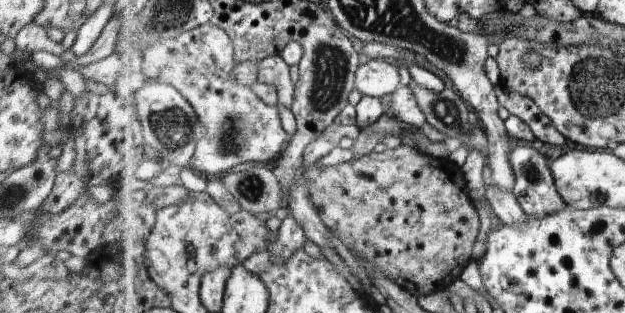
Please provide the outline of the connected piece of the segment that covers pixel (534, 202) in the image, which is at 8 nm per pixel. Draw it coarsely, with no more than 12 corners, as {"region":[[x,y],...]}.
{"region":[[516,141],[514,194],[528,216],[568,206],[548,159]]}

